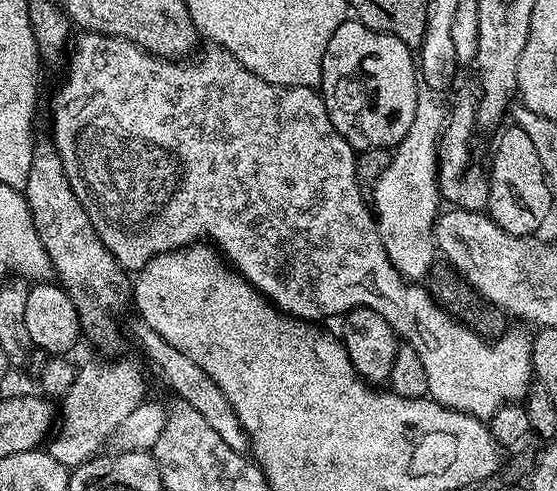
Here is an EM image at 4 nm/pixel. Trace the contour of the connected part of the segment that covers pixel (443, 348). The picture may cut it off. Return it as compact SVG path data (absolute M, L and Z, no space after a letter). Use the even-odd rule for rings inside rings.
M82 32L73 39L72 53L69 55L70 67L66 70L66 79L63 80L62 87L54 94L54 107L50 110L50 126L54 129L52 141L64 164L64 172L68 176L68 184L72 184L76 200L80 200L84 212L88 212L88 220L92 220L96 236L100 236L104 248L112 252L122 269L137 272L143 270L148 260L156 256L166 254L170 250L181 250L182 247L202 239L209 240L220 251L223 259L254 289L259 290L271 306L278 307L283 314L288 314L291 318L301 318L304 322L318 324L323 321L321 318L337 319L345 315L347 310L354 310L358 306L370 305L373 310L380 312L380 316L388 320L399 339L405 340L419 354L428 378L427 395L440 405L471 414L473 418L489 420L502 406L521 403L529 395L534 378L531 335L510 328L493 341L481 338L477 332L452 317L443 306L438 306L425 285L407 280L393 266L384 244L381 243L375 213L368 205L367 199L366 202L362 199L364 190L356 180L356 152L348 144L348 140L344 140L344 136L336 132L321 93L308 86L268 84L268 80L260 80L256 72L248 72L248 68L244 68L244 64L240 64L236 56L229 54L223 46L210 44L205 48L207 50L195 62L190 62L191 60L158 58L146 50L141 50L134 42L113 38L107 34Z

